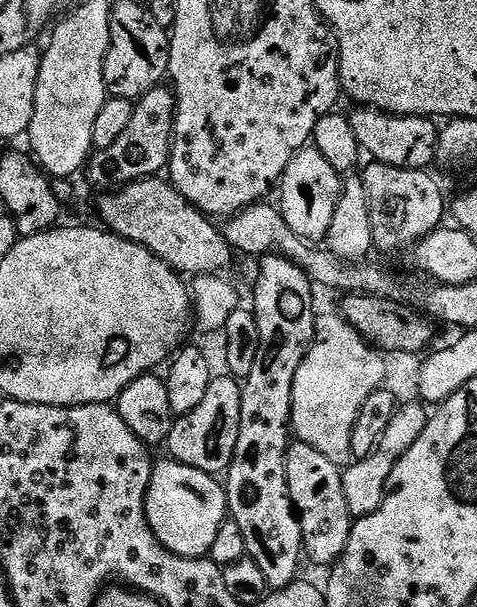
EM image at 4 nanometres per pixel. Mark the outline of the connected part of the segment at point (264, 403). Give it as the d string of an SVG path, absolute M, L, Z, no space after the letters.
M268 254L258 261L259 277L255 280L255 304L259 349L257 362L253 362L253 374L242 381L241 434L237 438L237 450L233 450L233 462L225 473L227 511L230 519L237 522L245 538L247 556L257 562L265 573L268 589L278 590L295 583L299 572L299 559L304 559L303 531L299 525L299 513L289 494L287 481L287 449L292 439L291 407L293 406L293 382L305 354L309 354L315 341L315 296L311 293L313 281L289 258Z

